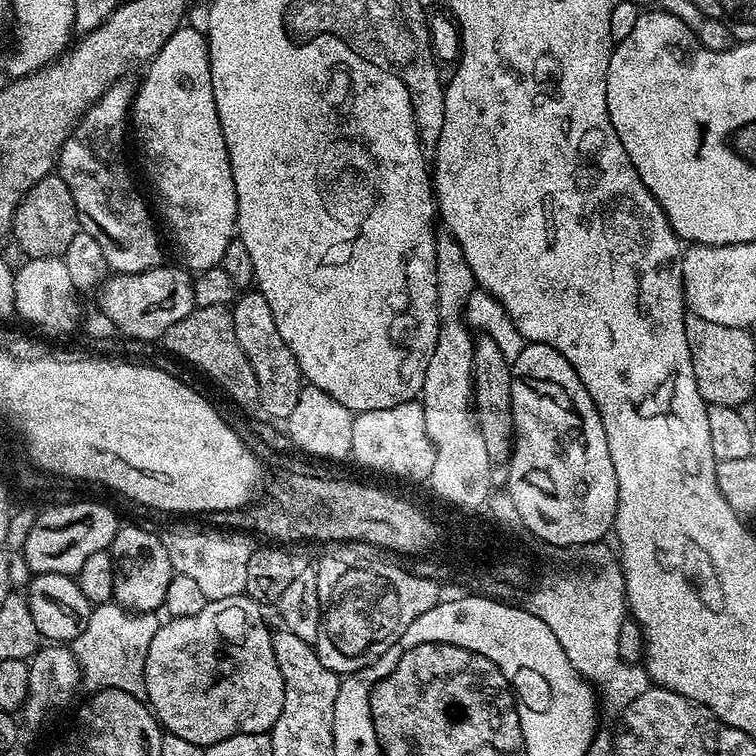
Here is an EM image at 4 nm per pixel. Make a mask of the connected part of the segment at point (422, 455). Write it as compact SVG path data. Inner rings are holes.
M409 402L386 410L357 412L354 419L352 453L362 467L388 476L401 476L404 480L427 481L431 477L437 464L437 451L426 430L423 403Z

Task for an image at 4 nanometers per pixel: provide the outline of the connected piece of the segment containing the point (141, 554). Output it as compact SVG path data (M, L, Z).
M125 523L114 545L114 600L120 607L134 613L155 613L164 608L174 575L169 547L163 535Z

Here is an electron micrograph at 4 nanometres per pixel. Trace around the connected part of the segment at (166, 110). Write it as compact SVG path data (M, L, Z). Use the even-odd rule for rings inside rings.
M180 27L146 71L142 92L134 98L136 132L148 163L146 176L156 179L155 191L164 203L164 216L184 247L183 263L202 273L223 261L238 232L234 176L216 113L207 35L199 28Z

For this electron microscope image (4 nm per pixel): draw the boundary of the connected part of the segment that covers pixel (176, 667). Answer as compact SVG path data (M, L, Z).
M248 594L209 599L202 614L172 618L167 621L169 624L163 623L159 627L146 658L144 687L157 720L171 735L207 746L231 736L241 736L243 732L264 734L276 724L286 699L286 673L278 655L273 629L268 629L263 610L261 601Z

